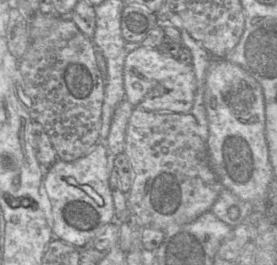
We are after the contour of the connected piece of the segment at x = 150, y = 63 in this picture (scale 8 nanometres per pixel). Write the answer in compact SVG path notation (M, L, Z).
M141 46L129 52L124 62L123 78L125 99L134 108L158 113L188 113L192 109L196 93L192 65L165 56L157 48Z

